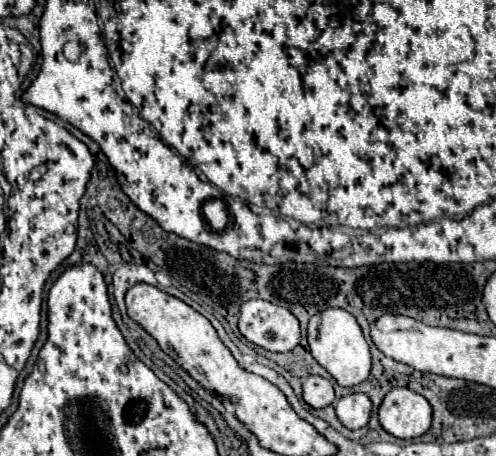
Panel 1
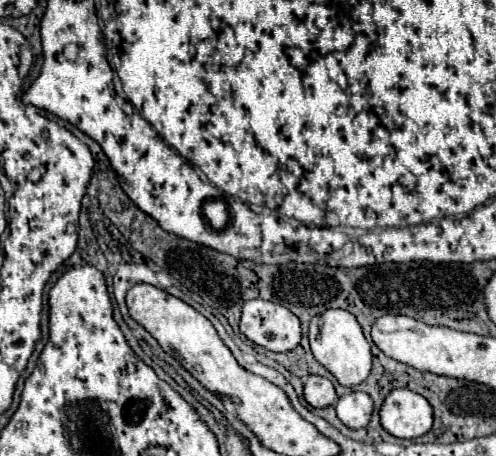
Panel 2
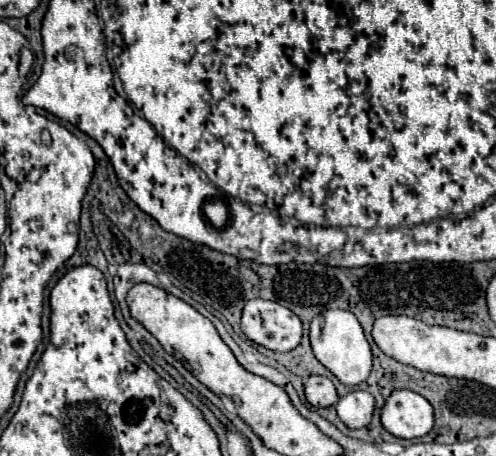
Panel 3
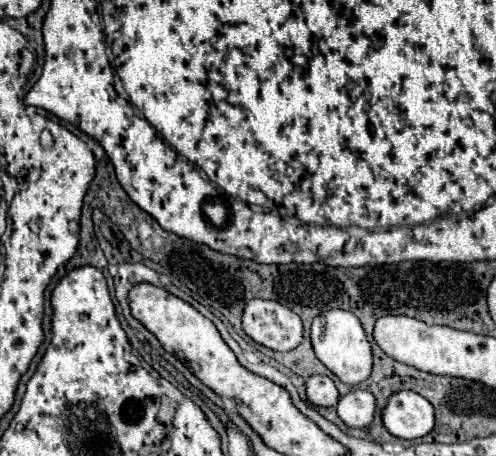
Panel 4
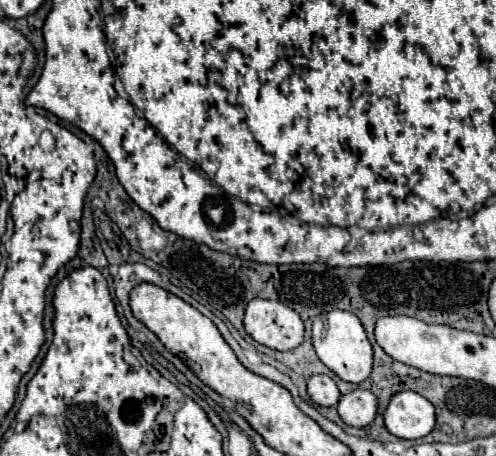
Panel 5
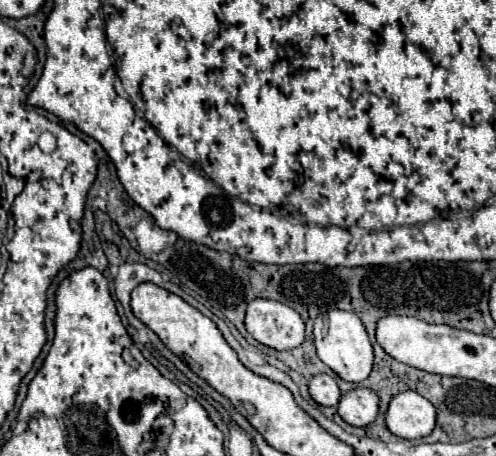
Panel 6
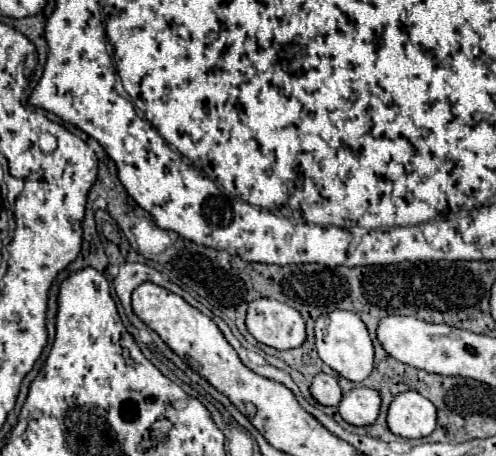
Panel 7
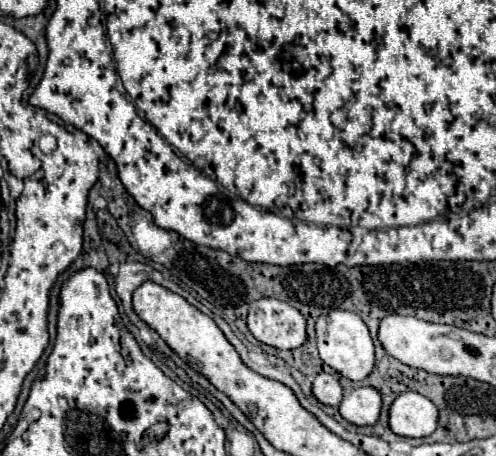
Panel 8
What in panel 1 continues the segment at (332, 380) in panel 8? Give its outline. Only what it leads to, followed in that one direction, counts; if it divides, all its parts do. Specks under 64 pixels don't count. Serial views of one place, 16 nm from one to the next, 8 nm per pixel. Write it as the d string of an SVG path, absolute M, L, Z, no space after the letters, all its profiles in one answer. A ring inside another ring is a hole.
M308 376L302 384L304 388L304 400L312 408L324 408L336 402L336 394L332 388L332 382L322 376Z

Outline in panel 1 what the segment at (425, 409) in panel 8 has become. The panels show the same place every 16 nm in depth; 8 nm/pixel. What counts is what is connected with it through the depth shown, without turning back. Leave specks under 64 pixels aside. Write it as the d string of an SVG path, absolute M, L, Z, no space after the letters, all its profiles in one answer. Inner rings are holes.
M392 388L378 416L382 428L396 438L418 438L432 426L432 406L408 388Z

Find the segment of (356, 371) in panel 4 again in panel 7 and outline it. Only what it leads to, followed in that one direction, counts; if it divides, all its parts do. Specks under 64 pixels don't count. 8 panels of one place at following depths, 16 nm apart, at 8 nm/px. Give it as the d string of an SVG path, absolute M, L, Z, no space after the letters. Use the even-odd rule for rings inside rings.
M334 310L330 314L324 314L316 320L316 348L324 364L328 364L332 370L336 370L340 376L362 382L374 366L374 346L368 336L366 324L360 320L358 314L346 312L346 310Z

